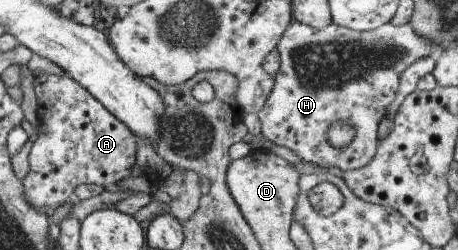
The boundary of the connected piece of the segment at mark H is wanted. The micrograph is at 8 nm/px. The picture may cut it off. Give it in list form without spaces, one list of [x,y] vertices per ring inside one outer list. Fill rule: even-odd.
[[[293,21],[293,23],[287,27],[287,30],[283,33],[282,39],[279,39],[276,46],[276,51],[280,56],[280,69],[274,76],[275,84],[272,87],[271,94],[268,96],[265,106],[255,113],[262,124],[261,134],[275,145],[284,146],[289,148],[291,151],[294,151],[297,156],[301,158],[301,161],[312,163],[321,169],[337,167],[343,172],[357,171],[357,169],[365,167],[365,165],[369,164],[371,159],[373,159],[373,155],[376,155],[377,142],[379,141],[377,136],[378,126],[382,122],[383,118],[385,118],[388,114],[388,108],[392,105],[392,102],[397,96],[397,91],[400,85],[399,80],[400,76],[403,74],[403,71],[405,71],[405,69],[410,67],[413,63],[416,63],[418,60],[433,55],[437,49],[437,43],[419,36],[416,32],[414,32],[414,29],[409,22],[401,26],[395,26],[388,22],[382,27],[367,31],[365,33],[355,32],[354,30],[336,25],[334,22],[324,29],[317,30],[311,28],[310,26],[297,23],[297,21]],[[336,122],[346,122],[347,126],[351,127],[352,131],[355,131],[355,135],[353,135],[351,143],[347,143],[347,146],[333,147],[333,145],[329,145],[327,141],[327,131],[329,127]]]

